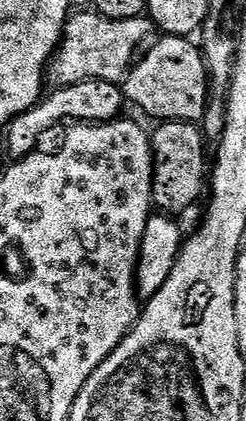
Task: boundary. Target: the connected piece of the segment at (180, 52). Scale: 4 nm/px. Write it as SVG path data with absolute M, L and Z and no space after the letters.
M168 33L168 36L160 38L158 41L153 40L147 49L141 54L141 57L131 68L130 83L132 92L127 92L127 100L141 106L147 107L147 110L157 117L163 113L165 108L175 108L186 98L195 99L197 103L206 103L210 92L210 81L208 78L207 62L203 50L198 48L188 39L187 36L176 33Z

